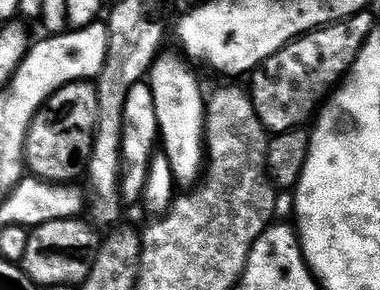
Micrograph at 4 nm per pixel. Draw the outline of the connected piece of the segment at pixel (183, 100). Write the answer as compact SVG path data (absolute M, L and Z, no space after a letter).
M166 54L157 57L150 71L153 108L156 110L159 126L158 138L162 144L164 141L162 154L175 181L181 187L195 187L201 181L202 171L206 166L206 94L204 98L195 72L187 66L189 63L183 57L180 59Z

